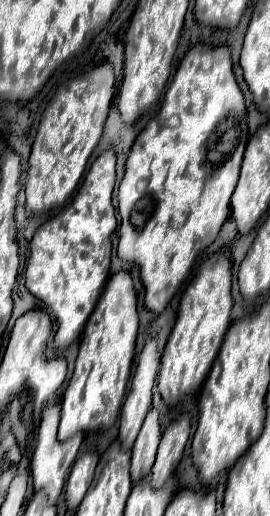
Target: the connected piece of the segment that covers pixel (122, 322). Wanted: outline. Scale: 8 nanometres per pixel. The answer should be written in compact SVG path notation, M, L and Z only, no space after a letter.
M117 272L109 278L103 294L89 316L75 360L75 372L63 394L59 438L67 440L75 432L93 432L101 428L111 428L127 388L131 374L131 362L135 356L139 318L137 318L137 296L127 272Z

